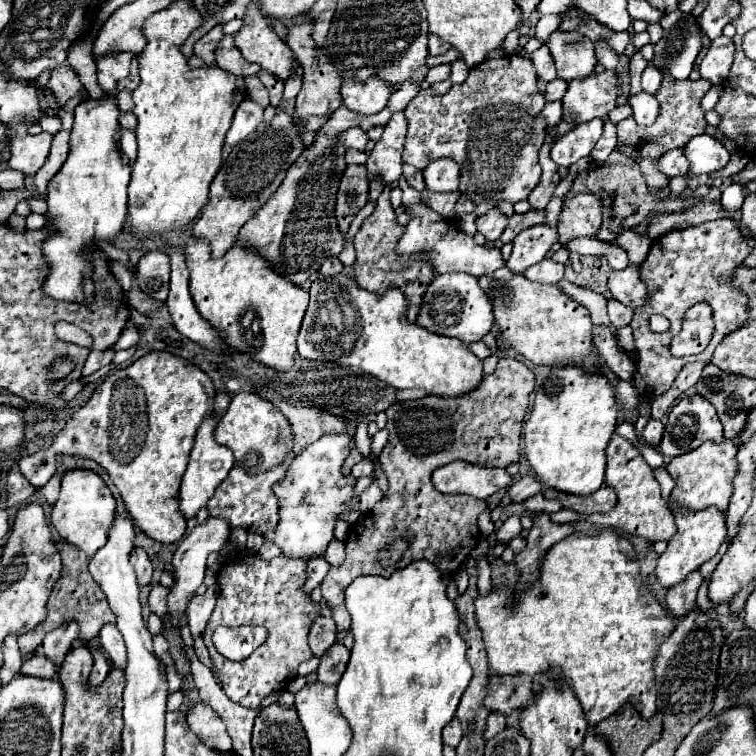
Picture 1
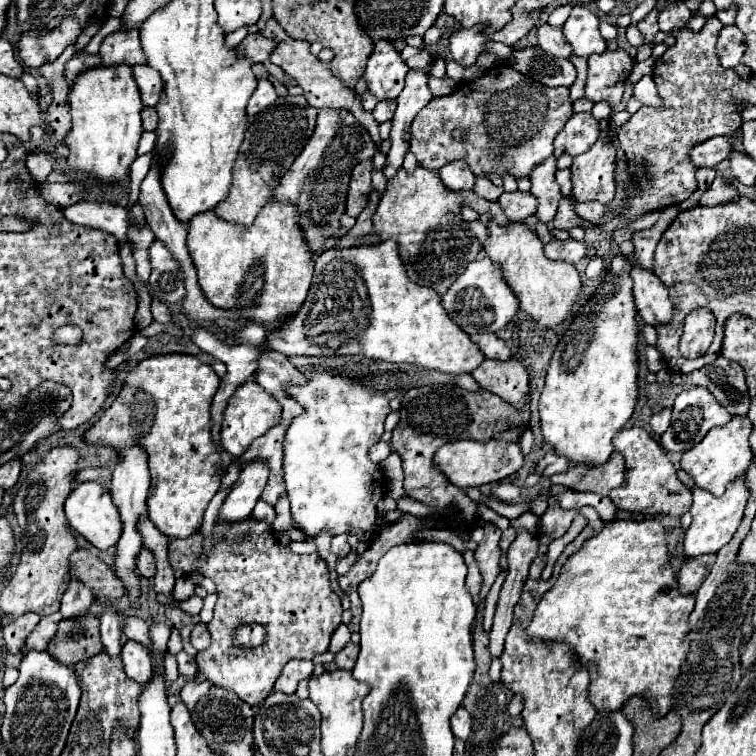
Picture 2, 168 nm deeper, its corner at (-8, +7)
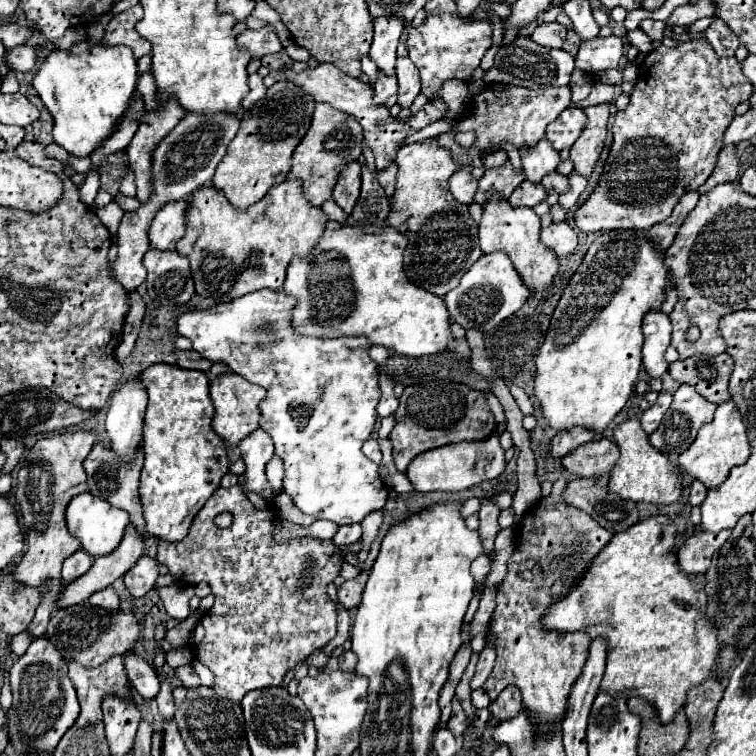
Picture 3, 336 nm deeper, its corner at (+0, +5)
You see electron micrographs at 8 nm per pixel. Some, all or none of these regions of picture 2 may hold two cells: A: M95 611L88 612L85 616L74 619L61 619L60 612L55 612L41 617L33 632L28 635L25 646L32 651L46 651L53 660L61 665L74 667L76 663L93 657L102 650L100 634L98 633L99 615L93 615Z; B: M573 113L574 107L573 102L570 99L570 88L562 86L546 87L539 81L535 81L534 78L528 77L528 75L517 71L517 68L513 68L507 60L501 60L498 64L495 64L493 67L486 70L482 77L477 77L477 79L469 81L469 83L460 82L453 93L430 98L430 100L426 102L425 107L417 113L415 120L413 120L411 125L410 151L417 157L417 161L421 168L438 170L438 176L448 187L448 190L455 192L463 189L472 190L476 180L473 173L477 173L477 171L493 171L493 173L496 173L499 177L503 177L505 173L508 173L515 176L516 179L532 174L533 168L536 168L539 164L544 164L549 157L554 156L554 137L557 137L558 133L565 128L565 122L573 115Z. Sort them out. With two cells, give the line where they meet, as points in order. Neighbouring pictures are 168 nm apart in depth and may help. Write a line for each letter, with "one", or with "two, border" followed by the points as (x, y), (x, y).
A: two, border (61, 619), (57, 624), (56, 631), (45, 644), (46, 650)
B: two, border (438, 170), (451, 160), (461, 159), (472, 173)

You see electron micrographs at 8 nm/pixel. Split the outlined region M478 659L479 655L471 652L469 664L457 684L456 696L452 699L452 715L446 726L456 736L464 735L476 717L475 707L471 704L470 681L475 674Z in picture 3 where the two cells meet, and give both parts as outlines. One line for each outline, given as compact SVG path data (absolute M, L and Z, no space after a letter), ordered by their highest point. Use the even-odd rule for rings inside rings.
M471 652L471 657L467 668L465 669L463 675L461 676L460 683L457 684L456 688L456 698L461 700L461 704L464 706L464 711L468 712L469 722L472 723L476 717L475 707L471 704L471 692L470 681L475 674L477 662L479 655L477 653Z
M459 698L452 699L452 715L447 723L447 729L453 733L453 735L464 735L464 731L471 723L468 719L468 712L464 711L464 706L461 704Z

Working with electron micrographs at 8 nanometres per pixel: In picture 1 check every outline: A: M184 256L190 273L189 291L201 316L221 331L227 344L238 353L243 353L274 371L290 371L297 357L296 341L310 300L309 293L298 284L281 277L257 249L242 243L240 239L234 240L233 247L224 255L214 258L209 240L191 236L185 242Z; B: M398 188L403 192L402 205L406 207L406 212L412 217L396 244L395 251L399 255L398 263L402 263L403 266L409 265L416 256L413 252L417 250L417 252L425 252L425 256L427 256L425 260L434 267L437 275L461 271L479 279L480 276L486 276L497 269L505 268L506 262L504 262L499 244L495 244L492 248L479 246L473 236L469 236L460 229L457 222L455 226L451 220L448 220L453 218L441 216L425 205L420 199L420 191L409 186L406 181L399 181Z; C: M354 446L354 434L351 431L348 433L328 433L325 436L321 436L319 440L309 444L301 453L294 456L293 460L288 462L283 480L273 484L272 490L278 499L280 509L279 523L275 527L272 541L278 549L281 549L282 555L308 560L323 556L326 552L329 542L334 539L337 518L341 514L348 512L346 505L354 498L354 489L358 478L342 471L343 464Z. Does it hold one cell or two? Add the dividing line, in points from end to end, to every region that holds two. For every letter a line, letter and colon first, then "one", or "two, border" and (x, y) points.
A: one
B: one
C: one

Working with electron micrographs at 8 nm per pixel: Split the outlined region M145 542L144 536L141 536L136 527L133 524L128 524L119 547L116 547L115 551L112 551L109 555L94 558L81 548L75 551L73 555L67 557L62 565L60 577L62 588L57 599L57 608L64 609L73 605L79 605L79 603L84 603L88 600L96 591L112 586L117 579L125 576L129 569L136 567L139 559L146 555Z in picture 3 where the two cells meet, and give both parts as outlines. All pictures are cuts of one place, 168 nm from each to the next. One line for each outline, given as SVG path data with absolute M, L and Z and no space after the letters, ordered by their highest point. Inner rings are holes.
M128 524L125 535L115 551L112 551L109 555L94 558L90 569L84 575L69 582L67 586L62 585L57 599L57 608L64 609L73 605L79 605L79 603L84 603L88 600L96 591L112 586L117 579L121 576L125 576L125 573L127 573L129 569L136 567L139 559L141 559L143 555L146 555L145 542L144 536L141 536L141 533L137 531L136 527L134 527L133 524Z
M83 548L78 549L73 555L67 557L62 565L60 577L62 585L67 586L69 582L84 575L90 569L93 560L94 557L91 557Z

